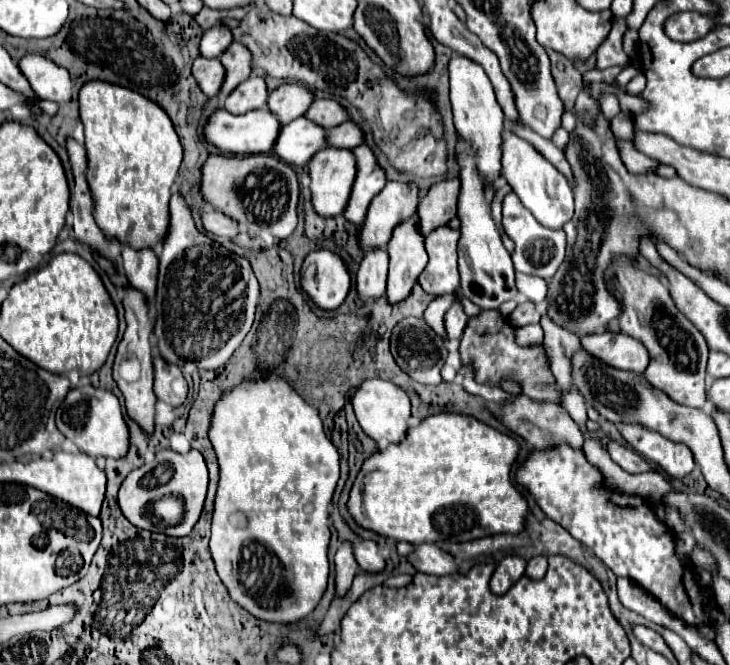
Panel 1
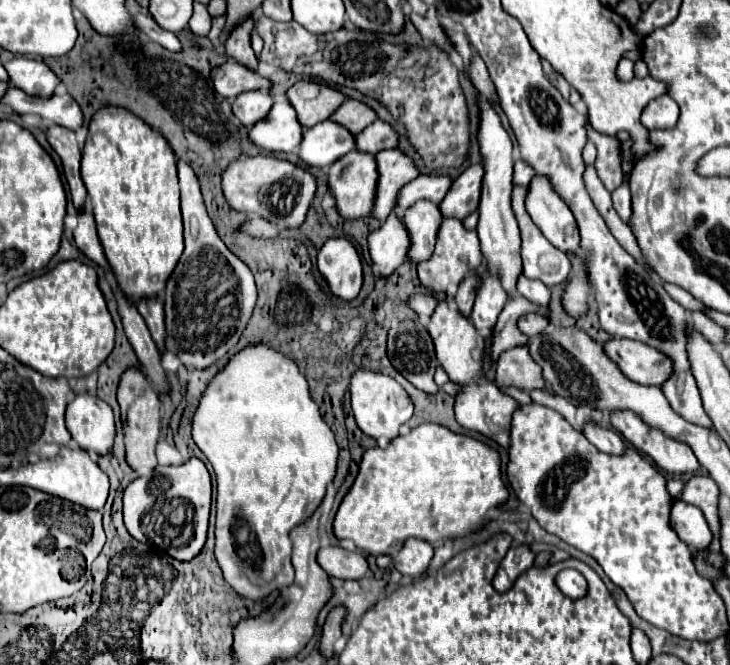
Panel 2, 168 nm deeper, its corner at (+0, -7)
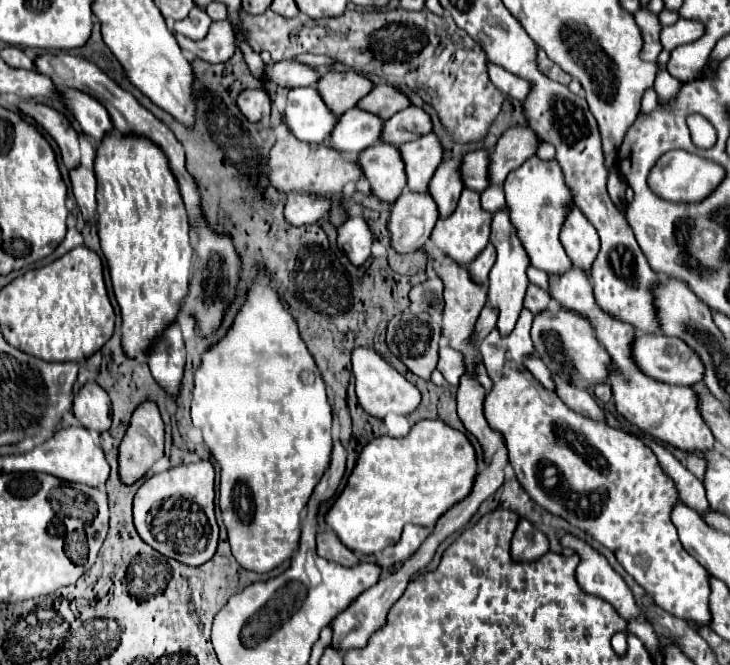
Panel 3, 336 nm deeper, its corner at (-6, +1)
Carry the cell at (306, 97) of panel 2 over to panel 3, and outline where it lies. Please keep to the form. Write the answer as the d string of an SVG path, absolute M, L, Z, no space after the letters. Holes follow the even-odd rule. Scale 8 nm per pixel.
M331 71L317 83L323 101L337 115L353 109L373 87L373 81L357 71Z

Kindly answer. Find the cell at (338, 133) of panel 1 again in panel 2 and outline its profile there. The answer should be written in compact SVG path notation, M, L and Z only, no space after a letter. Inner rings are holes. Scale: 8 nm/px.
M375 121L369 127L365 127L359 135L355 135L355 145L363 153L375 155L381 149L397 147L397 135L395 135L395 131L387 123Z

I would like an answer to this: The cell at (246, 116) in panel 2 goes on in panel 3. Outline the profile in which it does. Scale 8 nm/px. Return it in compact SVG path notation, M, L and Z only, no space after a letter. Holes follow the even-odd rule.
M245 89L237 97L237 107L249 121L257 123L271 111L271 99L265 89Z

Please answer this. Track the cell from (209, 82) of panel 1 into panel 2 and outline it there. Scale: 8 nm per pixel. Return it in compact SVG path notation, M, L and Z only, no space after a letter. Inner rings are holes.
M227 61L215 69L211 69L211 81L215 85L215 91L223 95L225 99L235 99L243 91L269 91L269 79L261 77L259 73L253 73L251 69L245 69L243 65L237 65L235 61Z

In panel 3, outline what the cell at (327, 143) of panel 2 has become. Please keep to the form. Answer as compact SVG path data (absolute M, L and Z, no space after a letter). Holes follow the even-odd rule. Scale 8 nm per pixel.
M355 107L339 117L337 129L331 133L329 145L343 153L361 153L381 139L381 129L381 117L373 117L373 113Z

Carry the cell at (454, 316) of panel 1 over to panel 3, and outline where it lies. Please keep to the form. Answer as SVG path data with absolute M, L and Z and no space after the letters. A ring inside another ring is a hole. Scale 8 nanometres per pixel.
M489 243L489 245L477 255L477 259L473 259L473 263L469 265L469 271L471 271L473 281L477 281L477 283L487 283L489 271L491 271L491 267L493 267L493 263L495 263L495 255L497 255L497 251L495 251L493 243Z

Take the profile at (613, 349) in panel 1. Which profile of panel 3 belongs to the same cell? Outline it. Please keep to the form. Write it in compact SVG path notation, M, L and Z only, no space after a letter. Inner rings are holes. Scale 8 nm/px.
M657 333L637 335L633 341L633 357L637 365L641 367L641 371L657 381L665 381L669 385L695 385L703 381L703 373L705 373L703 361L681 339L673 339L673 337L665 337Z

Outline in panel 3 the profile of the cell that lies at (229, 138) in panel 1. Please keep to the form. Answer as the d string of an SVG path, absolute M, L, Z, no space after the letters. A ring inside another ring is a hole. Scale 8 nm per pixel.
M315 87L291 89L287 95L285 117L289 131L307 143L329 141L339 119L329 111Z

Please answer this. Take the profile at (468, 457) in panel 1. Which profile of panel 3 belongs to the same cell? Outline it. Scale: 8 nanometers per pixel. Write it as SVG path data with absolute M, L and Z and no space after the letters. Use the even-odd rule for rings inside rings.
M419 421L403 439L375 437L363 447L345 489L325 513L325 523L347 549L373 555L395 545L407 523L433 527L449 505L469 493L475 473L473 445L461 431L443 421Z

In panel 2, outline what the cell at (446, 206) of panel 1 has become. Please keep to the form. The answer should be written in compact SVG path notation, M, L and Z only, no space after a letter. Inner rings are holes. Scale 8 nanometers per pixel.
M471 165L449 187L445 199L439 203L441 217L455 217L463 221L479 205L479 185L483 179L483 165Z

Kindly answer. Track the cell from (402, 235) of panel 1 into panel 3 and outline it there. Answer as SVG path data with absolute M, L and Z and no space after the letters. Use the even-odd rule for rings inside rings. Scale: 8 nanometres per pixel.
M445 159L437 167L429 183L429 193L433 193L441 217L447 217L451 209L455 209L459 195L465 189L459 169L461 169L461 159Z

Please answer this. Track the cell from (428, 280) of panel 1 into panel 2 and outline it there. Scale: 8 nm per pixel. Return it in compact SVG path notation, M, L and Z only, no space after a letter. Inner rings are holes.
M445 219L441 223L441 227L439 227L439 233L437 233L435 251L433 251L433 255L427 261L423 261L417 267L417 275L419 275L419 281L421 281L421 285L425 289L429 289L433 293L447 293L447 289L451 285L459 285L481 263L483 263L483 255L479 251L477 233L475 231L467 231L461 221Z

